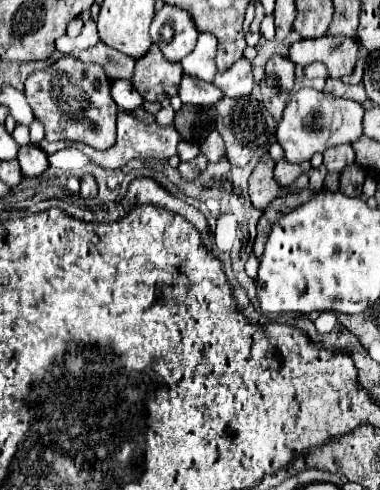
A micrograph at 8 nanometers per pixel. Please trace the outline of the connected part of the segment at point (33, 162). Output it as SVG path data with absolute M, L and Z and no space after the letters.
M22 145L18 161L24 177L38 177L48 169L48 155L38 145Z

